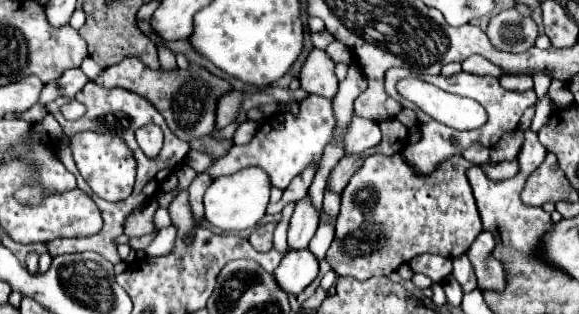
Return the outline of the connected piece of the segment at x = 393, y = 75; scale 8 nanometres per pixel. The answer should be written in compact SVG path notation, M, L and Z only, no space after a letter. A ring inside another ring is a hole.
M391 68L391 70L385 74L385 90L387 90L387 94L389 94L391 98L399 100L403 106L411 106L411 108L413 108L413 104L405 102L405 100L403 100L403 96L399 96L399 92L395 90L397 80L399 80L399 78L403 78L403 76L407 76L407 74L411 74L411 72L409 72L409 70L405 70L405 68Z

